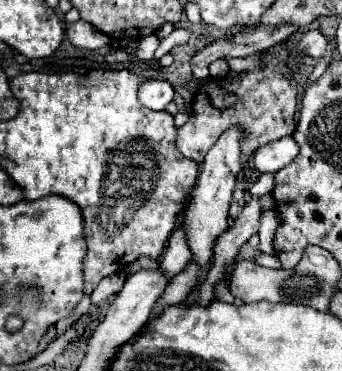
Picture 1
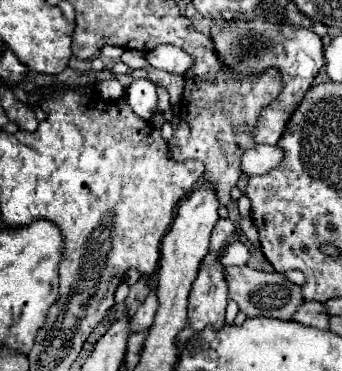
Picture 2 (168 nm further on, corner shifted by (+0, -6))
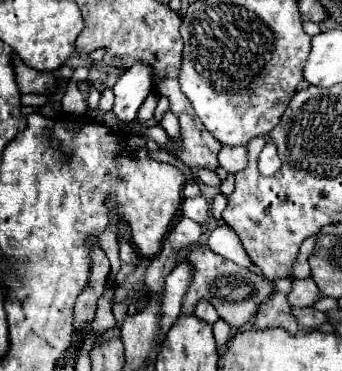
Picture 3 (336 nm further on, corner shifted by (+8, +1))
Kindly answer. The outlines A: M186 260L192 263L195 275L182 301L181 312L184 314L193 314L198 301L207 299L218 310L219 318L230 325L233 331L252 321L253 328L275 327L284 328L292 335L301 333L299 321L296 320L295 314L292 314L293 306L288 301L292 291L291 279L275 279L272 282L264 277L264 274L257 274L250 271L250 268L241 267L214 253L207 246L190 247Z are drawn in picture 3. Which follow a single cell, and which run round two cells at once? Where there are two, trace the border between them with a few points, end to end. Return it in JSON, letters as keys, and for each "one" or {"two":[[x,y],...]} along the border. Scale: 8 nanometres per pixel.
{"A":{"two":[[273,282],[274,291],[259,306],[252,320]]}}

